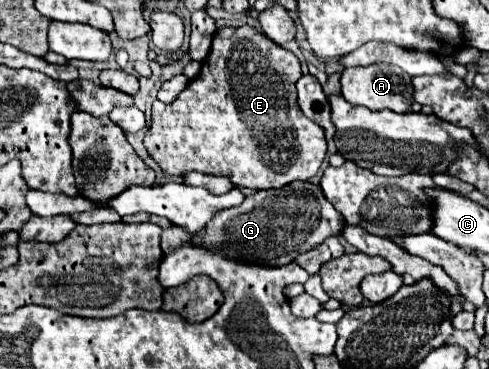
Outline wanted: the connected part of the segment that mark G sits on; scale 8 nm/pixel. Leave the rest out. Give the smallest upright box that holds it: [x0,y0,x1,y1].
[160,181,346,267]

